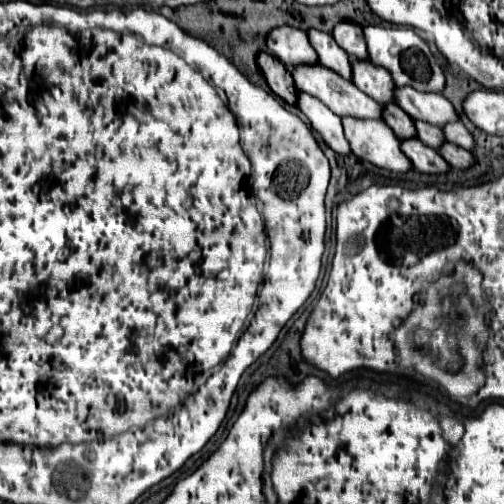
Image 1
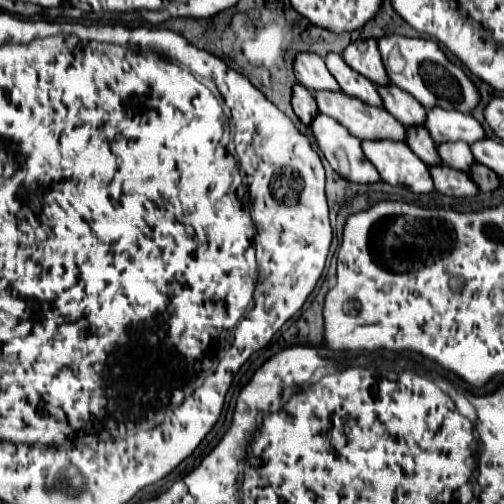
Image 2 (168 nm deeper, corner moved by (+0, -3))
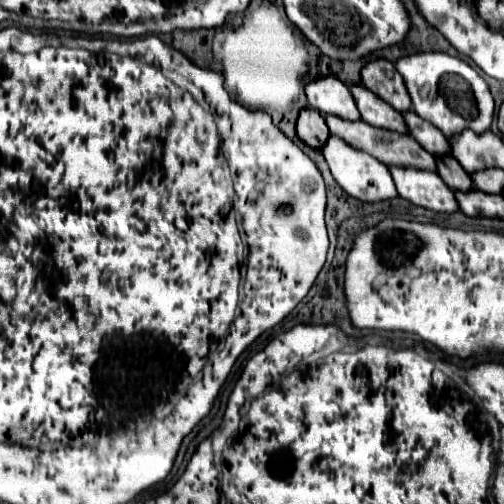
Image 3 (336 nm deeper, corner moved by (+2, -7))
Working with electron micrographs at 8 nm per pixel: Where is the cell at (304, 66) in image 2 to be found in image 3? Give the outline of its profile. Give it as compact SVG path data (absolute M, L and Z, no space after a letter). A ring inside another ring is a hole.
M334 76L316 78L310 84L306 84L306 96L308 96L310 108L322 112L324 116L360 120L360 112L356 108L352 92L348 90L346 84L342 84L342 80Z

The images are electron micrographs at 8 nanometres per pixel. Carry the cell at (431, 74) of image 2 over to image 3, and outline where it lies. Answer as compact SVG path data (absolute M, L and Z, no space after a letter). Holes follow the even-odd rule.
M422 52L400 58L396 62L396 70L404 76L408 92L412 96L414 112L440 128L446 138L458 136L466 128L474 130L476 134L490 130L494 120L494 98L488 90L486 80L460 58L448 56L444 52Z

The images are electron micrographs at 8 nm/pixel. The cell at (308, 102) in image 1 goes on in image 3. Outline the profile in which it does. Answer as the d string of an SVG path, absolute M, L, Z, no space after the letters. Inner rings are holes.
M330 136L328 142L324 144L322 154L324 154L324 158L326 158L328 166L330 166L330 172L332 172L334 180L352 198L358 198L362 202L382 202L382 200L390 200L390 198L398 196L394 180L390 176L390 170L384 168L384 164L376 162L372 156L352 148L350 144L344 144L344 140L340 140L336 136Z

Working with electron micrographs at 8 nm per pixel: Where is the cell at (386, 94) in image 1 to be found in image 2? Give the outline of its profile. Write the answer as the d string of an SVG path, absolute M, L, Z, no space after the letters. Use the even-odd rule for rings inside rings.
M386 84L386 88L376 86L376 90L382 96L382 106L404 126L424 124L424 106L408 92L402 92L394 84Z

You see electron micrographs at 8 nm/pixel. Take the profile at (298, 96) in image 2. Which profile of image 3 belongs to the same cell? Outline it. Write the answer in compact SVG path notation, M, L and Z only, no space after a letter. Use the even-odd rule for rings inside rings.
M304 108L304 110L300 112L296 130L298 130L300 140L302 140L304 144L308 144L310 148L316 148L316 150L320 150L320 148L326 144L328 136L330 136L324 116L322 116L320 112L312 110L312 108Z

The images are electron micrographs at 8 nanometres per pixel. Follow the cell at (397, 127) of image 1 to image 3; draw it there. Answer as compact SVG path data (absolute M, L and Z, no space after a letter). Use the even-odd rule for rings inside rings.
M450 156L438 160L438 174L452 190L466 190L466 192L474 190L470 174L464 172L464 168L460 168L460 164L456 164L456 160Z

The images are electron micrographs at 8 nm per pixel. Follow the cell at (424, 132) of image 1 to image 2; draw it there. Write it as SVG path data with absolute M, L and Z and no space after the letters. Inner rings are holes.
M450 142L450 144L438 144L438 156L442 162L450 168L468 172L470 166L476 162L470 154L470 148L466 142Z

